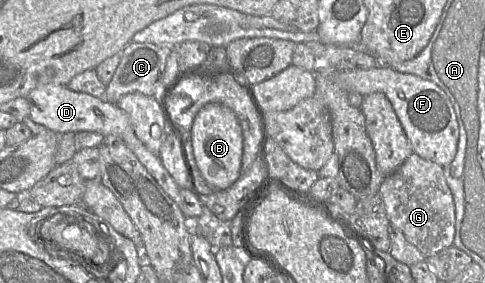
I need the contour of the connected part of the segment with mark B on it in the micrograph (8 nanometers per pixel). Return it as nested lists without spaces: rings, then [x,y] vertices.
[[[209,103],[198,111],[191,129],[191,148],[202,185],[207,183],[212,190],[226,190],[239,178],[243,135],[240,123],[230,108],[218,103]]]

